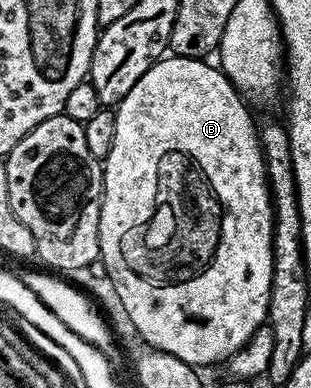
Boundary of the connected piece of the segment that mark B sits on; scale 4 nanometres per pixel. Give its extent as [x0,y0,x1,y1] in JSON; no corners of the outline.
[98,55,274,366]

